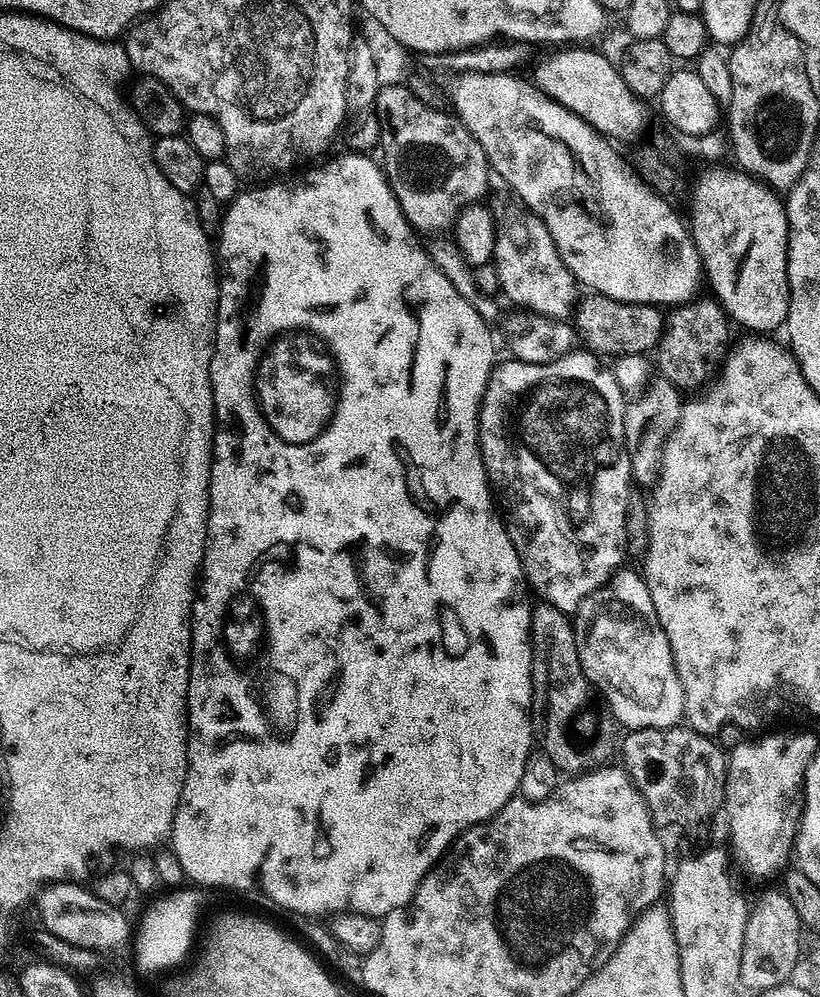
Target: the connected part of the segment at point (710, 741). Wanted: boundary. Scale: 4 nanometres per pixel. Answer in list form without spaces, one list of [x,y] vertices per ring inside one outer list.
[[[687,726],[671,728],[634,729],[629,731],[624,740],[618,744],[618,756],[621,756],[622,767],[631,778],[633,786],[640,792],[640,797],[646,802],[648,813],[660,841],[665,849],[680,848],[683,844],[703,845],[708,836],[708,827],[712,819],[721,811],[724,803],[724,784],[727,781],[728,761],[726,752],[720,748],[711,735],[696,732]]]

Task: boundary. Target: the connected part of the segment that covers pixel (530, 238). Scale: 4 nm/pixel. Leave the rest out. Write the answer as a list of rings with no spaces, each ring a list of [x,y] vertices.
[[[515,195],[496,196],[490,201],[496,237],[491,263],[496,264],[496,280],[508,300],[513,300],[515,307],[520,310],[536,312],[540,316],[548,316],[552,320],[568,320],[573,315],[578,303],[578,285],[574,274],[562,262],[558,250],[554,246],[554,238],[550,238],[550,230],[533,214]]]

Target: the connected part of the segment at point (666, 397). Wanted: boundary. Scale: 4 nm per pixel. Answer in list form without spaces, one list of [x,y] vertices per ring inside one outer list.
[[[656,378],[635,397],[636,404],[629,403],[624,410],[624,441],[630,454],[632,478],[637,485],[655,485],[657,475],[654,466],[657,457],[664,457],[661,442],[667,442],[668,436],[678,426],[682,407],[681,389],[675,388],[669,380]]]

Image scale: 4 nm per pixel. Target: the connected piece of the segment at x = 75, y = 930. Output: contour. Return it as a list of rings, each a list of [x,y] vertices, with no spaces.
[[[57,882],[43,885],[34,897],[36,912],[42,928],[56,935],[62,942],[90,948],[102,954],[107,948],[127,945],[130,940],[130,921],[122,918],[119,908],[98,898],[91,887],[80,882]]]

